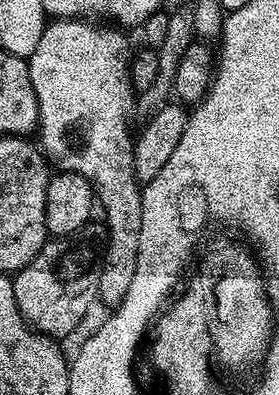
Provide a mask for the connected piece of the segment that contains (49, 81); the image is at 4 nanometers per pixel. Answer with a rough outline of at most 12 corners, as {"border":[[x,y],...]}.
{"border":[[47,23],[28,58],[49,163],[106,211],[98,300],[140,254],[132,51],[118,26]]}

